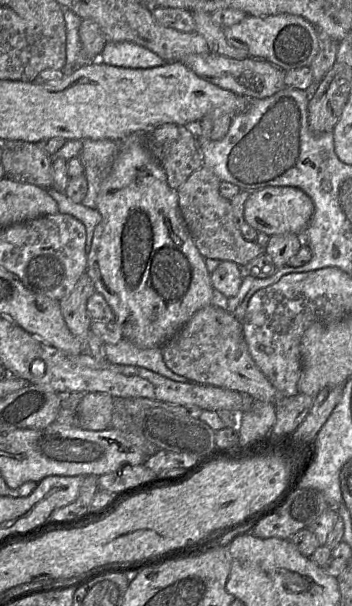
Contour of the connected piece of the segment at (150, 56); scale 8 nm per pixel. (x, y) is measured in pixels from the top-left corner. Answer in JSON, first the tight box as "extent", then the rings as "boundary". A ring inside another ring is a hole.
{"extent":[98,42,167,69],"boundary":[[[107,42],[98,61],[132,69],[153,68],[167,63],[153,51],[131,42]]]}

